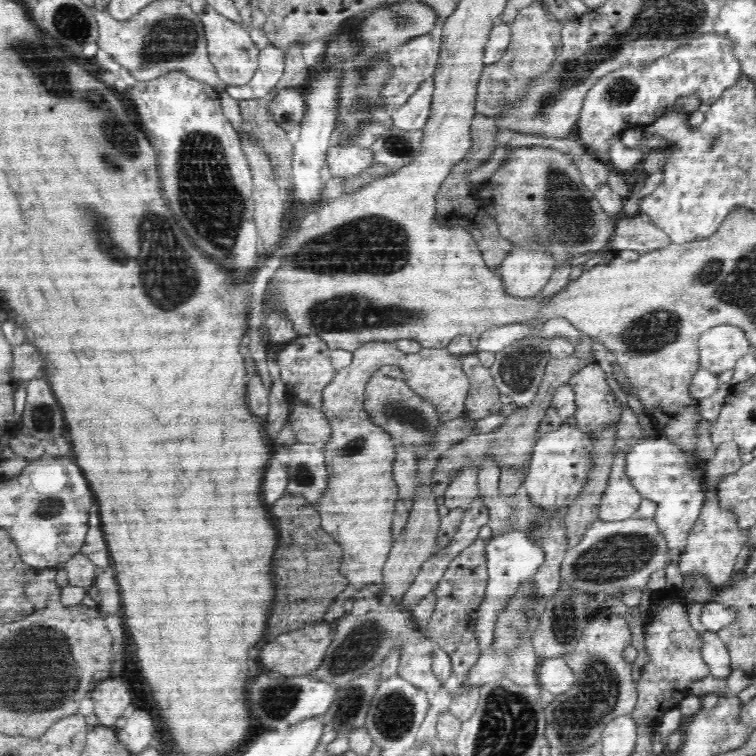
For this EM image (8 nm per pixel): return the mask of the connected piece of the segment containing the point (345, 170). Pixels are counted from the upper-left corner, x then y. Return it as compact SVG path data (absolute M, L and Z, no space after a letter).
M354 145L329 146L326 153L326 174L337 176L356 176L364 172L376 161L371 148L362 148Z

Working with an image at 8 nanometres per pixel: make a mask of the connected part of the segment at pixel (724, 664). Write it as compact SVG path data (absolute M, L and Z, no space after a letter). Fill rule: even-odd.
M706 631L701 634L701 653L706 664L710 667L711 674L719 679L726 678L733 668L729 650L720 639L717 632Z

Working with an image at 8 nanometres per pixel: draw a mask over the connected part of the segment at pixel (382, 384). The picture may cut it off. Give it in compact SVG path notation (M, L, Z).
M376 371L366 383L365 400L363 409L370 420L390 434L394 442L410 449L417 458L429 449L432 439L438 438L438 428L442 422L436 407L424 400L422 395L412 392L406 379L398 380Z

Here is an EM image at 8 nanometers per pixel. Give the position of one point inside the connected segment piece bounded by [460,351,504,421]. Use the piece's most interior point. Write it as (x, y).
(483, 399)

